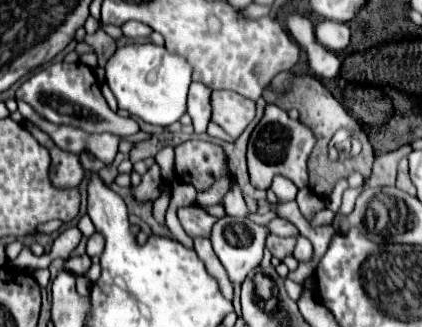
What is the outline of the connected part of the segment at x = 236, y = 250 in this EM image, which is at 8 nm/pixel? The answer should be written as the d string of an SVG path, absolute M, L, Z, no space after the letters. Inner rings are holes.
M223 217L223 219L219 219L215 223L213 233L211 233L211 243L213 243L215 255L219 257L221 265L225 267L231 283L243 283L247 273L251 269L259 267L259 263L263 259L267 235L269 235L267 225L253 223L253 221L245 219L245 217Z

